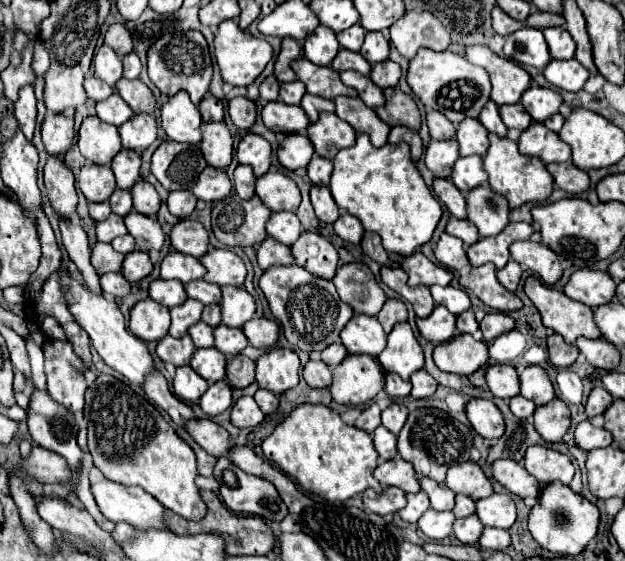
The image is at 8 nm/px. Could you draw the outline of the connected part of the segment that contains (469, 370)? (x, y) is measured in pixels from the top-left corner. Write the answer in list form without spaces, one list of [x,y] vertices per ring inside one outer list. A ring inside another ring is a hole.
[[[459,334],[445,344],[439,344],[433,352],[433,360],[439,370],[453,374],[473,374],[487,364],[487,344],[475,340],[471,334]]]

